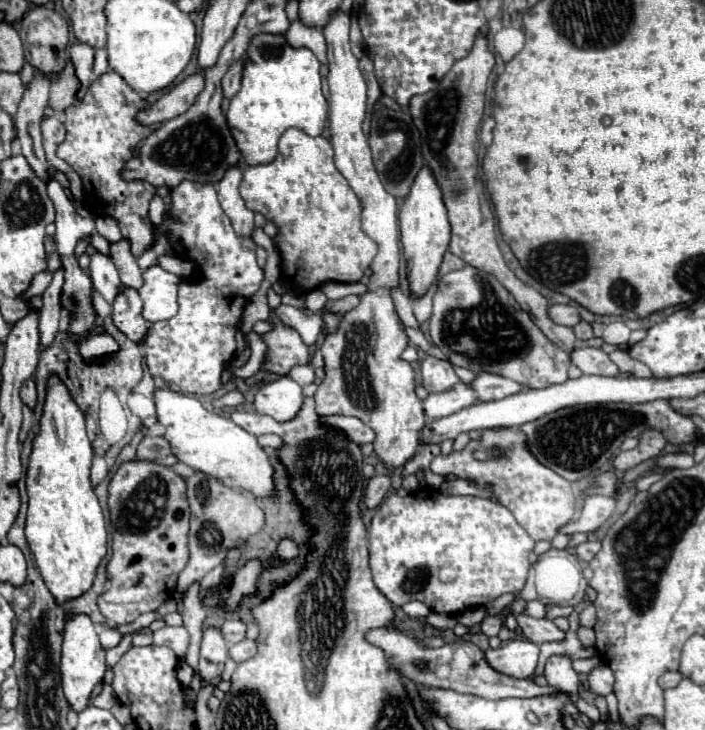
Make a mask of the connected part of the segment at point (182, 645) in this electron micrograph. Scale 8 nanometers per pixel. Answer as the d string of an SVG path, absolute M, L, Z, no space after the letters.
M167 625L153 633L153 643L171 647L177 653L177 657L183 659L187 653L187 647L189 647L189 633L185 627L169 627Z

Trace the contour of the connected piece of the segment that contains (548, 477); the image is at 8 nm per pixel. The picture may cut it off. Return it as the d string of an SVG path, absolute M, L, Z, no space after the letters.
M487 429L479 441L469 441L463 451L435 457L431 471L437 475L457 475L459 479L475 481L477 487L493 489L501 505L505 505L517 519L517 523L531 535L531 539L551 541L563 525L575 515L575 493L571 483L541 465L527 449L525 435L517 429Z

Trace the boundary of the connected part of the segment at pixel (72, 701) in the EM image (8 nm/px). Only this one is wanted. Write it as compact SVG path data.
M77 615L67 619L63 633L63 657L61 657L61 685L69 707L75 713L81 713L91 699L91 693L97 683L103 681L105 675L105 649L99 643L95 633L95 625L87 615Z

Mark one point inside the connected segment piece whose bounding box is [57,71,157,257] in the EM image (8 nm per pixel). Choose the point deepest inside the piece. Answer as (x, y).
(103, 132)

